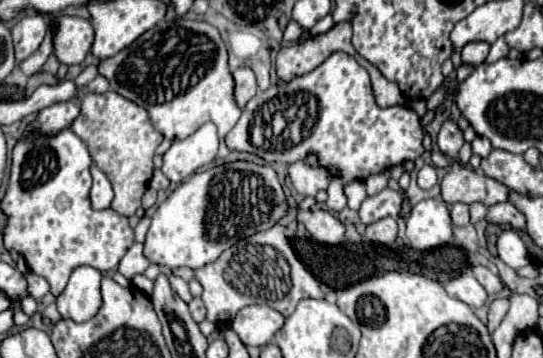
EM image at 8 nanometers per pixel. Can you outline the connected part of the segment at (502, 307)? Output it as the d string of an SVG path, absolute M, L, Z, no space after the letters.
M497 298L491 306L489 306L489 330L493 332L497 326L499 326L499 322L503 320L503 316L507 314L507 310L509 310L509 300L507 298Z

